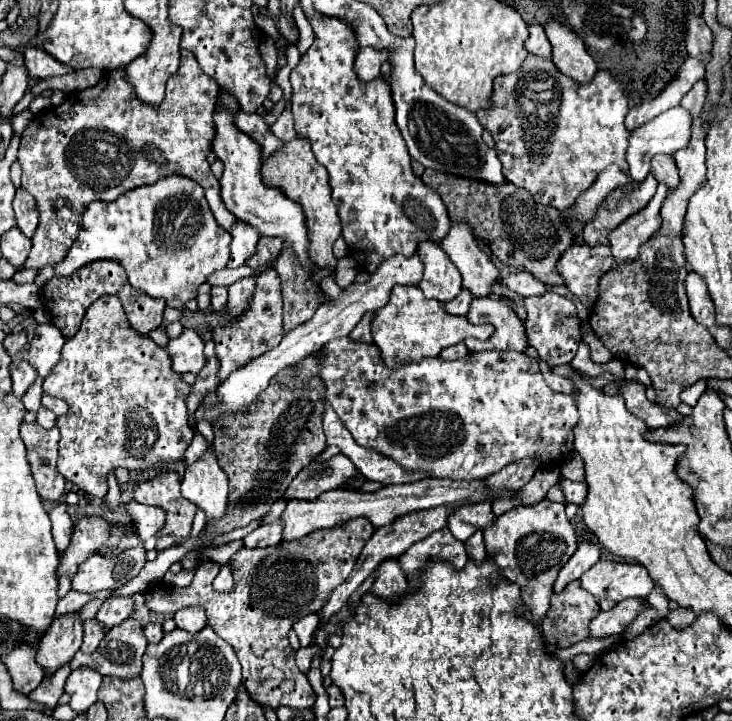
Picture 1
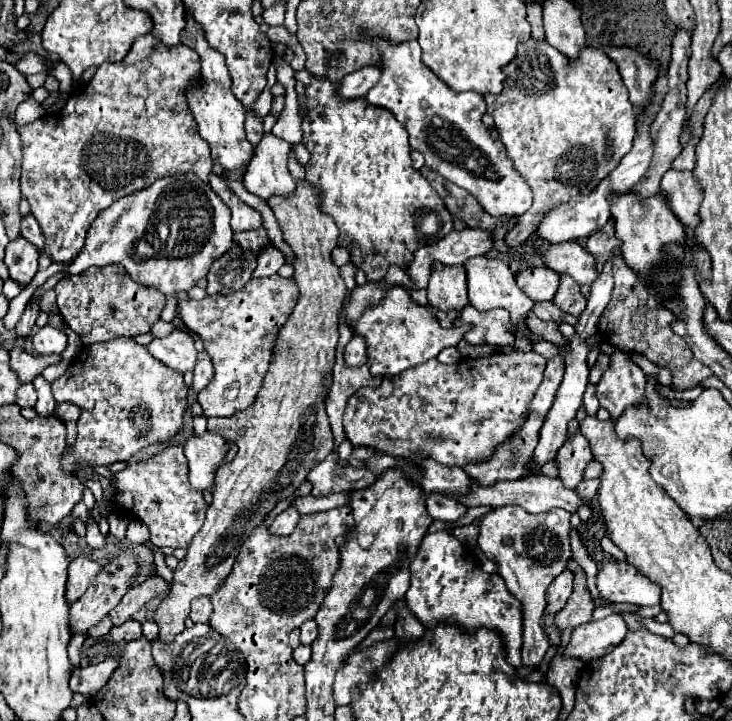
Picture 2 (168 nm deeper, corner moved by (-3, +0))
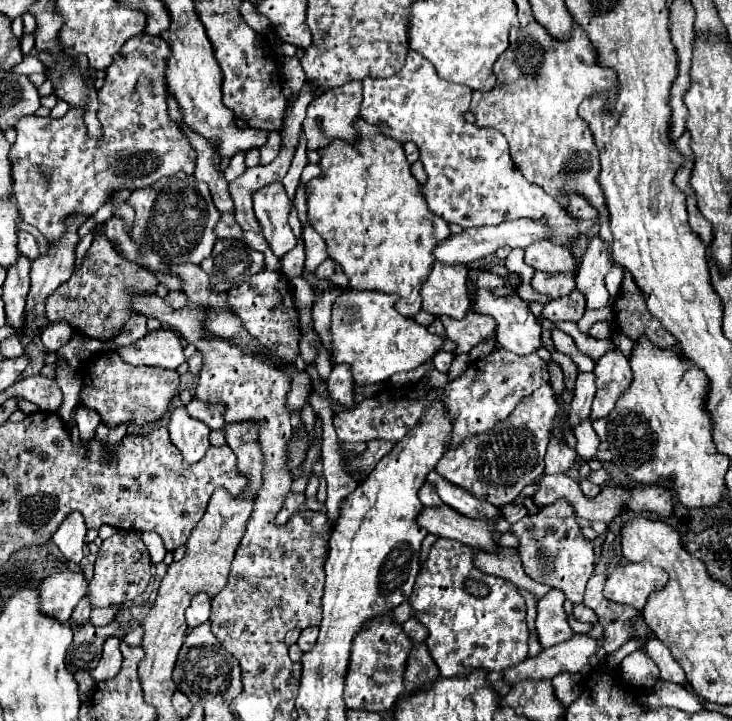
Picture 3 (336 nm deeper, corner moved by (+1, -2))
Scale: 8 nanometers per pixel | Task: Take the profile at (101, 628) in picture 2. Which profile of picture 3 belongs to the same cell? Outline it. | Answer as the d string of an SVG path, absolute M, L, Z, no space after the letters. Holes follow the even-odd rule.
M116 604L114 606L106 606L106 608L92 608L90 622L94 626L106 626L106 624L110 624L114 620L116 612L118 612L118 606Z

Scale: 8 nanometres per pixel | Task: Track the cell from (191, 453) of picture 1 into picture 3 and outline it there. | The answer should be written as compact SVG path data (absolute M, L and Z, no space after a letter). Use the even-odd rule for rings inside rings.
M192 400L190 404L186 404L188 408L188 414L194 416L196 420L204 422L210 430L220 430L224 426L224 406L218 406L218 404L206 404L206 402L200 402L200 400Z

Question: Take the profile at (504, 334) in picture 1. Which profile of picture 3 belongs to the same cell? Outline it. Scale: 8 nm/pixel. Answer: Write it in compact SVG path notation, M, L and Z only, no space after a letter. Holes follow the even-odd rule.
M470 310L462 320L454 320L454 318L440 318L440 320L446 328L446 336L452 342L456 342L454 354L470 352L478 342L486 340L496 330L494 318L478 314L474 310Z

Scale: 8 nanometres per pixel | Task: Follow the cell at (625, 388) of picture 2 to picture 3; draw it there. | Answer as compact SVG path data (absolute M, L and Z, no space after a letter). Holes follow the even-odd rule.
M610 348L596 362L594 376L596 376L596 396L590 414L592 422L598 418L606 418L610 414L618 396L630 386L632 370L628 358L618 348Z

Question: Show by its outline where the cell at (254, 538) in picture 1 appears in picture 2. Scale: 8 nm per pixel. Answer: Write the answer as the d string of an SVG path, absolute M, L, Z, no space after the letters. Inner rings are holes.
M286 508L286 510L282 510L282 512L274 518L274 522L270 524L268 532L270 532L270 534L276 534L276 536L286 536L286 534L294 532L298 520L300 520L298 510L296 510L296 508Z

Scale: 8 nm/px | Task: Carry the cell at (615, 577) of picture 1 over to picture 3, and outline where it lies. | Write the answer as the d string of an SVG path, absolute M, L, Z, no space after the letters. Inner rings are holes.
M650 562L624 564L608 576L604 596L612 602L628 604L636 610L642 610L648 596L662 590L668 580L670 578L666 576L666 570L652 566Z

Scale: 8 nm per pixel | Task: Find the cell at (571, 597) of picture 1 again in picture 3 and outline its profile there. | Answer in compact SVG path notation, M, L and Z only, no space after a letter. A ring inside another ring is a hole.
M554 502L540 508L536 514L522 518L512 526L512 532L516 532L520 538L524 572L540 584L562 590L572 604L582 602L586 582L594 572L594 546L584 538L574 510L570 510L566 502Z

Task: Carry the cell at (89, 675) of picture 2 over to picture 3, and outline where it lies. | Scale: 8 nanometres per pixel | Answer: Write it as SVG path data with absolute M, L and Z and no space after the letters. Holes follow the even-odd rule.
M108 638L104 642L104 652L102 658L96 666L96 670L92 672L92 676L100 682L100 680L108 680L114 678L114 674L118 674L120 664L122 664L122 654L120 654L120 640L118 638Z

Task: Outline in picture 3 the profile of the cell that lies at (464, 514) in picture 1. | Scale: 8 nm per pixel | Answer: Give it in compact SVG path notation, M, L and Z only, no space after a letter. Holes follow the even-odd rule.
M424 484L422 486L422 490L418 492L418 498L422 500L422 504L424 506L438 506L438 502L442 502L440 498L438 498L438 494L436 494L436 490L434 490L434 486L432 484Z

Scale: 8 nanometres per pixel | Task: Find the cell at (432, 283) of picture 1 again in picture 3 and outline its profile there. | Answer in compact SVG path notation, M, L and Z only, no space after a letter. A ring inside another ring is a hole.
M434 262L426 282L422 284L420 296L422 296L422 310L432 312L434 316L452 316L452 318L464 318L470 312L470 298L466 292L466 266L442 266L442 262Z

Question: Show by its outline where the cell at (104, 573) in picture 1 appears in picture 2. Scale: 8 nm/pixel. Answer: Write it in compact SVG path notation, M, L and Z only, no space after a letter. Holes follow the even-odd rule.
M80 556L74 558L68 566L68 582L66 582L66 600L72 604L74 600L78 600L88 586L94 582L94 576L98 576L98 572L102 572L102 564Z

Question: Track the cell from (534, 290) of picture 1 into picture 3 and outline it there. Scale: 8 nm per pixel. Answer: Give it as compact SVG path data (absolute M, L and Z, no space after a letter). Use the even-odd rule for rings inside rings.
M536 272L532 278L532 286L540 294L546 294L550 298L562 298L562 296L570 294L572 290L576 290L574 278L576 278L576 274L568 274L568 272L564 272L564 274L562 272L558 272L558 274Z

